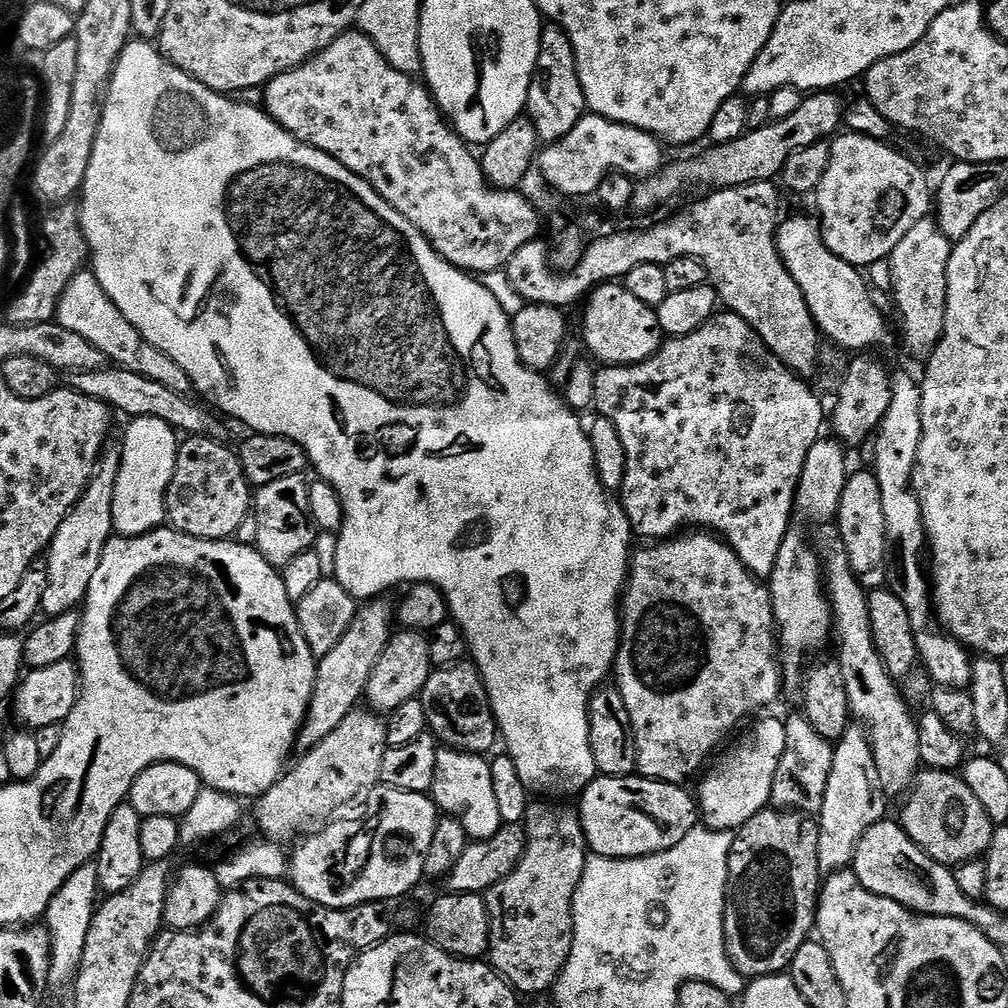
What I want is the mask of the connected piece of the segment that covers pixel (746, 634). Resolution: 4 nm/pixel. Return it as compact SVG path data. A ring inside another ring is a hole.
M692 530L675 538L664 538L653 548L644 548L635 553L630 565L630 575L626 591L622 597L622 627L620 629L620 649L614 665L614 684L620 689L626 702L626 710L630 710L630 722L634 726L634 734L638 742L638 772L649 780L661 780L667 784L687 785L688 779L699 773L709 763L708 755L743 722L747 716L755 717L763 713L767 704L772 704L780 696L784 688L784 672L780 669L780 656L776 653L778 644L778 625L772 593L764 588L748 573L746 565L740 561L741 553L725 542L719 535L709 534L704 530Z

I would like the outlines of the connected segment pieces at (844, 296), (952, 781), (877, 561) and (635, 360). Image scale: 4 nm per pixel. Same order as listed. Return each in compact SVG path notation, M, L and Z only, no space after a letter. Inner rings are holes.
M792 216L781 219L776 229L776 248L780 252L780 259L784 261L786 270L798 282L802 294L806 298L806 306L810 314L816 319L816 327L825 337L828 336L840 348L849 348L849 353L860 354L871 344L880 344L884 340L884 316L878 305L872 301L864 280L860 277L861 269L855 264L847 264L838 258L824 245L824 237L815 219L807 220L804 216Z
M939 770L921 771L904 802L904 813L898 820L905 834L938 863L970 864L987 853L994 825L986 810L982 810L982 802L974 798L974 790L970 790L963 775Z
M853 471L840 495L835 523L840 524L839 543L848 555L848 565L866 590L883 588L890 580L890 541L886 526L886 510L882 510L882 490L875 471Z
M605 282L593 288L588 293L583 308L584 344L601 360L601 365L641 364L660 349L662 333L656 309L634 298L634 294L630 294L623 283Z

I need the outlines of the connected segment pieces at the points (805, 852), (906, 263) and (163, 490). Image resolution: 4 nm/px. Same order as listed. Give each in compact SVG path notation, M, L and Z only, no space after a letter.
M767 808L737 829L732 841L732 852L728 860L744 860L744 871L748 874L756 866L756 860L768 853L780 854L787 862L786 875L789 879L790 898L793 899L792 928L800 932L800 941L805 943L816 925L822 873L818 862L819 823L801 813Z
M925 218L906 230L906 238L894 246L886 261L888 276L892 279L892 300L896 303L896 316L900 319L900 340L912 356L931 356L944 332L946 270L952 245L953 241L942 234L935 219Z
M137 416L127 423L128 432L132 436L122 440L120 469L114 494L118 498L119 527L121 524L124 527L121 529L134 530L135 535L141 536L165 523L164 500L168 497L168 487L174 478L178 442L170 436L160 437L166 432L162 418Z

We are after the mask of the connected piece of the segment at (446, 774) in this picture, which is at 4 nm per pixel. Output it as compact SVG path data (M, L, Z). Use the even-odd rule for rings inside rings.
M447 746L441 747L430 795L441 813L455 817L462 822L462 826L466 826L469 841L494 838L494 834L498 834L502 827L498 801L494 795L492 766L484 756L476 756L472 752L457 752L455 748Z

